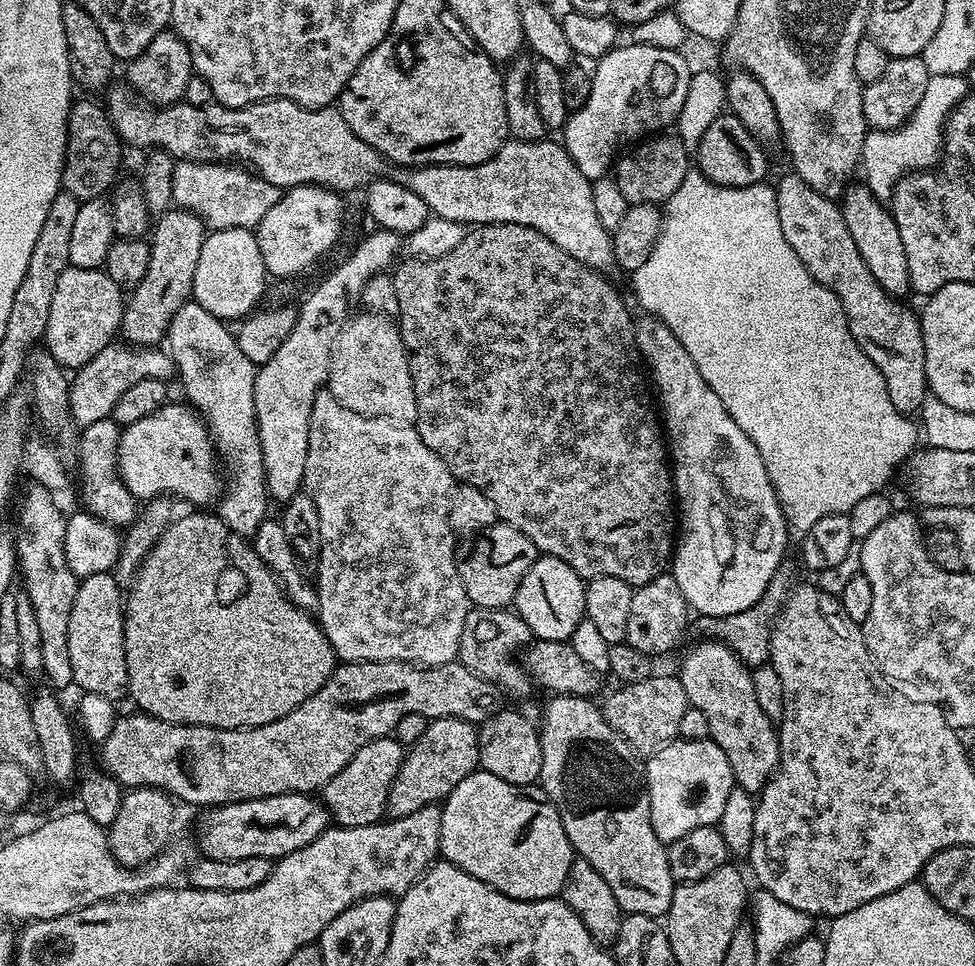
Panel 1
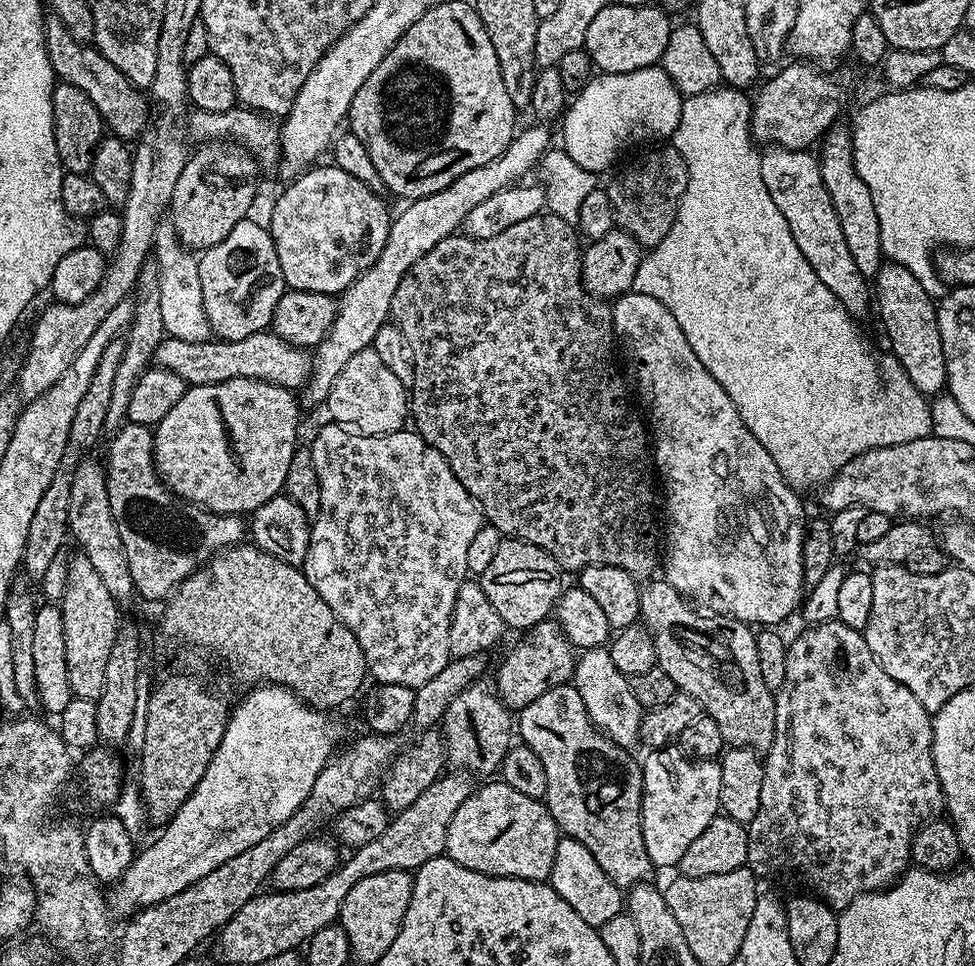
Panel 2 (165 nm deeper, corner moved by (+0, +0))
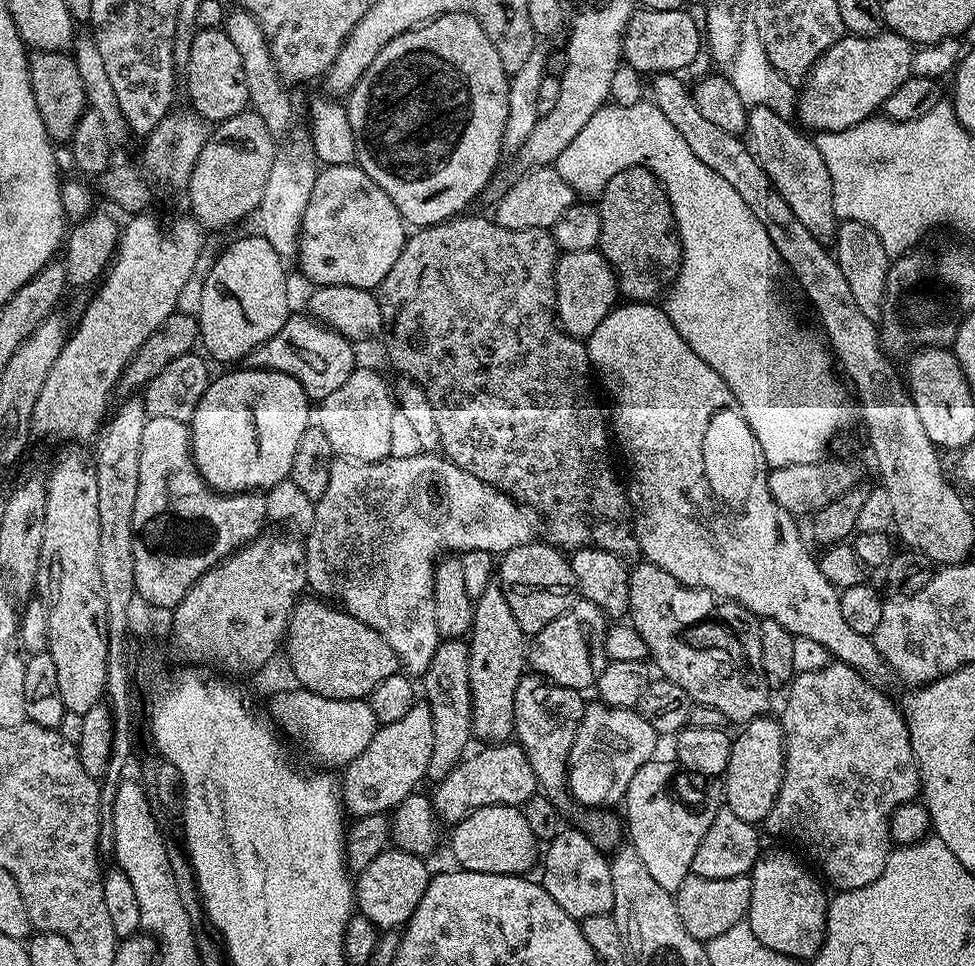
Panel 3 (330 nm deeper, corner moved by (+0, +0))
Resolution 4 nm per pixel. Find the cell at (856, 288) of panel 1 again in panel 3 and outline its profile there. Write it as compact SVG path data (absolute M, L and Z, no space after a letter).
M764 106L748 108L746 143L762 166L762 170L766 170L778 194L786 198L786 206L794 210L794 218L798 218L798 222L802 222L802 226L806 226L810 234L821 238L835 237L838 217L834 210L830 170L826 170L826 162L822 162L822 154L818 154L815 139L807 140L803 136L805 133L795 123L792 125L792 122L789 117L774 114L774 110Z

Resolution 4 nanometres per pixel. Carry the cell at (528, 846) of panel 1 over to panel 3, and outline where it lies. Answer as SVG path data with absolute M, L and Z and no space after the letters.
M495 804L482 806L470 813L461 824L455 825L452 832L452 856L459 867L466 872L482 874L502 874L519 876L528 874L532 867L537 867L538 839L523 811L515 804Z

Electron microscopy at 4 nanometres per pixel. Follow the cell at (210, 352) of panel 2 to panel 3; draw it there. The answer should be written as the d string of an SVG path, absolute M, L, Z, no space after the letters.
M289 315L287 322L266 342L257 345L248 352L246 364L249 368L265 368L268 372L281 372L290 374L306 390L309 401L319 402L325 400L350 374L358 367L353 341L347 340L325 324L312 319L311 315Z

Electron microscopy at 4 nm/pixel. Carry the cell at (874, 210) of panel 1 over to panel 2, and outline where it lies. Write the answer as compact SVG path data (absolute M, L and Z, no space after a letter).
M893 262L881 263L874 277L874 308L880 311L880 320L884 323L884 332L888 335L888 344L891 355L895 356L896 361L906 370L910 382L918 386L918 390L923 396L935 398L945 391L948 383L946 374L946 358L942 354L942 334L938 334L938 314L936 313L938 304L926 290L922 290L922 282L906 270L906 266L900 266Z

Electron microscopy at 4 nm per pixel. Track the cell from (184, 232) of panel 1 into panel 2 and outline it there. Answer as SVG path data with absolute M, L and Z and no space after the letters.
M227 142L205 143L198 152L193 151L182 175L174 186L170 205L170 223L180 243L199 254L210 246L218 246L238 222L249 215L256 200L256 171L258 165L249 152Z

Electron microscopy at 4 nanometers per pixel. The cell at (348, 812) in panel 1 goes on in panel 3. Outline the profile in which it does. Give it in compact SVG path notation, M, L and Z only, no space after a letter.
M441 639L438 650L422 677L422 692L434 718L434 751L430 754L427 779L439 782L454 770L469 751L468 739L473 739L472 691L468 669L468 646L463 639Z

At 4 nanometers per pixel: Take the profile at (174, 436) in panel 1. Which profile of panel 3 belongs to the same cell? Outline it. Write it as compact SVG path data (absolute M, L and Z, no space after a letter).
M241 368L241 372L228 372L209 383L190 421L192 460L208 487L225 494L260 492L289 479L298 442L310 426L308 395L294 378L290 378L290 374L268 372L265 368Z

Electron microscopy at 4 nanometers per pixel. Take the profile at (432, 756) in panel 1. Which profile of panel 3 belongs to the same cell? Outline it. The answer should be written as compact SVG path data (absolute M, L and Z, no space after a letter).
M492 583L482 595L475 597L472 613L472 631L467 641L468 669L470 670L470 690L472 691L472 730L484 742L504 742L513 735L516 726L516 703L514 694L518 682L526 675L526 633L518 626L510 602L506 602L499 583Z

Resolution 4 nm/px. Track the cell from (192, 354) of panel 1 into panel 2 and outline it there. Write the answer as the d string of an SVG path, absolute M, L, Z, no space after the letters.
M161 222L152 239L154 259L158 266L158 291L162 309L162 326L167 335L182 338L182 342L202 342L213 335L202 306L202 278L198 278L199 259L180 243L174 226Z

